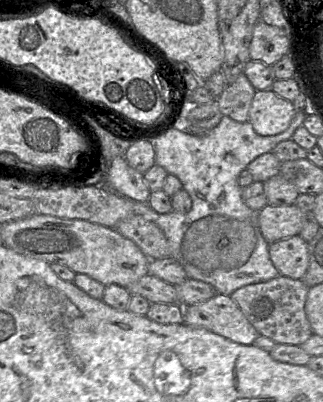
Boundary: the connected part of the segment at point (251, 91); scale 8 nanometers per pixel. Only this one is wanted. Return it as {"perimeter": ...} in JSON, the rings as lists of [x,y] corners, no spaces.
{"perimeter":[[[241,73],[217,98],[220,112],[237,122],[248,121],[249,109],[256,90]]]}

